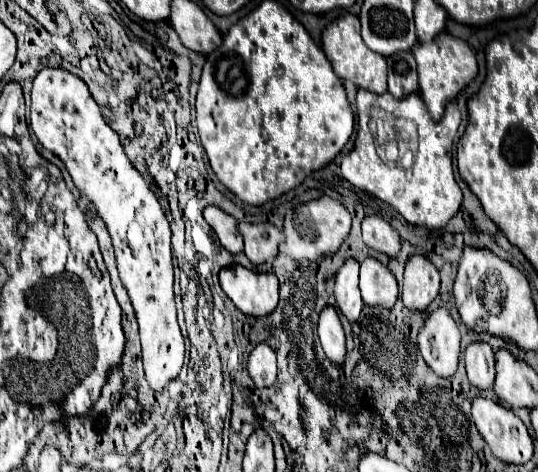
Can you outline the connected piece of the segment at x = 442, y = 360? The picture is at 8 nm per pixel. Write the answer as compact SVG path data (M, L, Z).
M444 307L430 313L418 331L418 349L436 375L452 377L456 373L460 355L460 331Z

